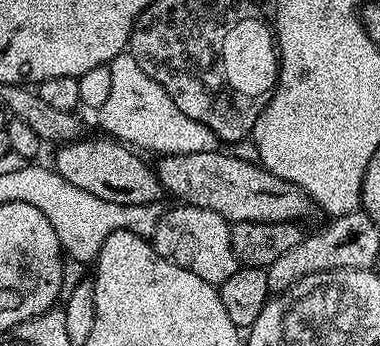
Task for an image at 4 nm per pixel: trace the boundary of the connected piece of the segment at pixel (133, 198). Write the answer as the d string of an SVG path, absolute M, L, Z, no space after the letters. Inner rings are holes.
M108 136L89 137L68 142L56 150L55 168L67 183L107 199L107 203L124 205L151 205L160 202L163 190L157 178L157 170L152 164L141 161L142 154L130 146Z

